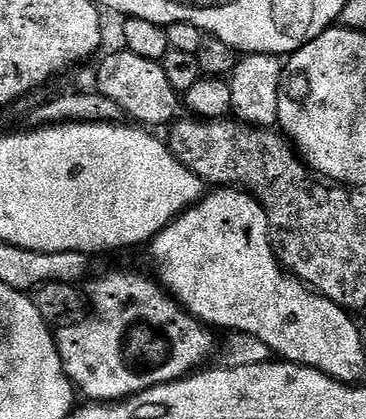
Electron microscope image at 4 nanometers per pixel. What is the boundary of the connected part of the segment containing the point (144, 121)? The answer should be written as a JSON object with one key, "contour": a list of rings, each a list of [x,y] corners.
{"contour":[[[125,50],[112,53],[99,66],[96,88],[104,94],[104,98],[112,98],[112,102],[116,102],[116,106],[120,106],[120,110],[127,117],[131,116],[129,119],[138,126],[158,130],[161,124],[169,125],[180,112],[180,93],[172,90],[172,82],[168,82],[168,74],[164,74],[161,63],[139,58]]]}

